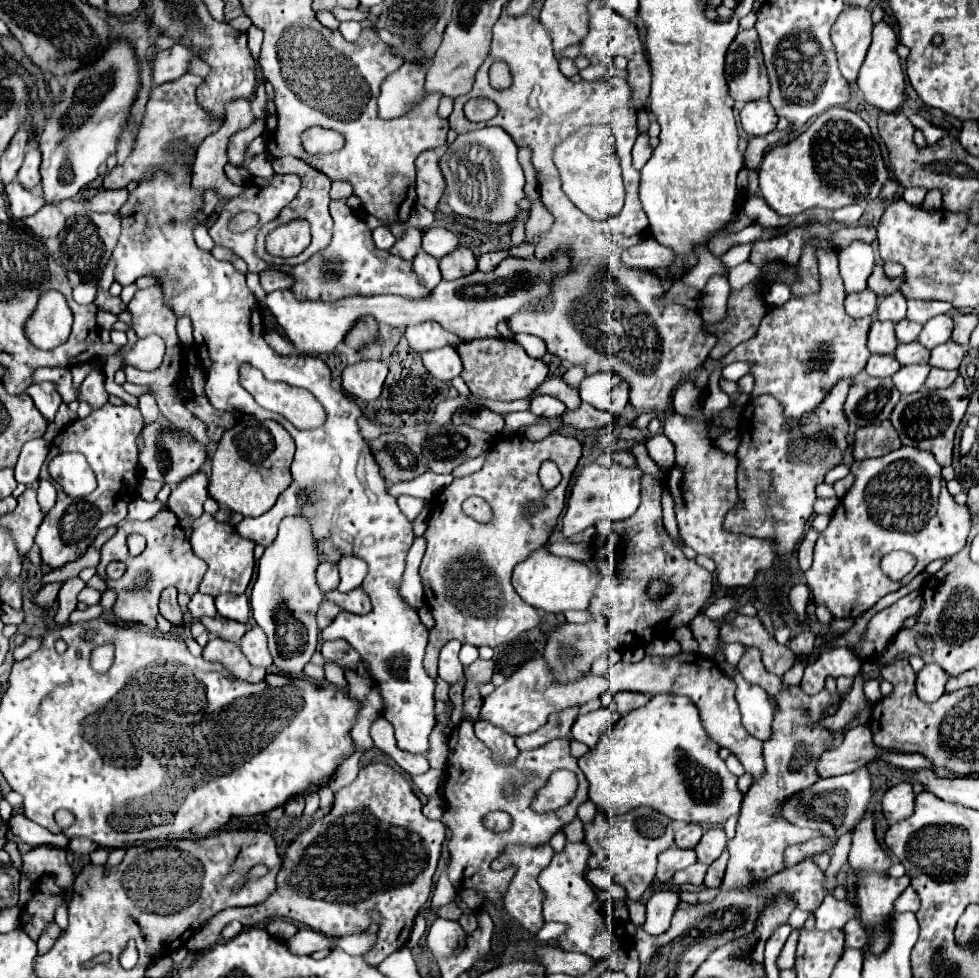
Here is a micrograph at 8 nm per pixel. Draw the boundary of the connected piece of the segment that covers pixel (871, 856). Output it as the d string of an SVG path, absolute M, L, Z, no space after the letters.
M866 814L854 836L852 836L852 850L848 856L850 866L858 872L858 904L860 904L860 916L864 920L864 926L870 932L870 944L872 952L882 952L890 944L890 932L888 932L888 918L894 912L894 900L910 886L910 878L905 874L902 878L888 878L886 868L890 866L890 858L884 854L880 844L874 838L874 822L872 814Z

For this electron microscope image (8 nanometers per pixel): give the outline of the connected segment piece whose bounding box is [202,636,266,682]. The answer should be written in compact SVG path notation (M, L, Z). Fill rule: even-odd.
M212 636L206 644L202 658L208 662L220 662L232 678L242 682L260 682L266 676L264 668L252 668L242 650L234 642L220 640L218 636Z

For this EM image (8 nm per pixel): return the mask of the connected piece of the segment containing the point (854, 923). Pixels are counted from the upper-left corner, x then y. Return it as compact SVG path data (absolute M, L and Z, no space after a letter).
M856 918L844 926L845 948L862 948L866 944L866 930Z

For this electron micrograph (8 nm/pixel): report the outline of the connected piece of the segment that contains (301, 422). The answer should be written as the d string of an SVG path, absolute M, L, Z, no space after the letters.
M242 364L240 366L240 384L256 398L256 402L262 408L272 410L272 412L284 416L286 420L290 420L300 430L312 430L312 428L318 428L320 424L324 424L326 412L324 412L322 404L308 390L304 390L304 388L296 388L296 386L290 386L286 382L270 382L252 364Z

